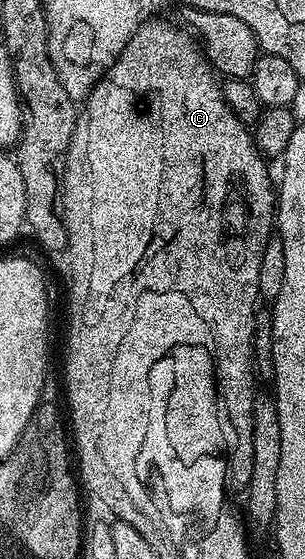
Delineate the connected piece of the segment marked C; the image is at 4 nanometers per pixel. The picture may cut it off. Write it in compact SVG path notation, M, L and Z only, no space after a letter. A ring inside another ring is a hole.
M144 20L139 26L135 28L134 35L129 39L127 46L121 51L121 55L118 57L117 61L111 65L110 71L107 72L106 76L102 78L91 89L91 93L84 100L82 109L78 112L75 119L75 125L73 129L73 136L70 139L69 147L66 149L66 161L65 161L65 171L63 172L62 181L62 210L63 210L63 220L66 227L67 235L67 247L65 250L65 256L71 260L71 326L67 329L67 343L71 347L87 347L87 353L75 353L72 355L71 359L75 363L87 363L87 371L77 371L70 375L69 383L73 387L93 387L90 389L87 396L84 398L79 393L71 393L67 397L67 401L72 405L73 408L86 411L88 409L97 408L99 403L103 405L111 405L111 409L107 409L107 425L103 425L103 449L107 449L107 453L111 453L111 449L123 449L123 453L127 453L127 449L131 449L131 445L137 443L143 443L143 433L148 430L149 419L152 417L153 420L157 422L165 422L166 427L163 428L163 434L165 434L165 440L163 440L163 445L171 445L171 453L179 453L179 457L183 457L183 453L187 453L187 457L195 457L195 453L199 453L199 457L211 457L212 454L220 454L221 446L223 444L222 437L222 423L220 421L220 398L216 388L216 376L215 369L212 366L212 360L203 354L199 345L205 339L205 327L201 321L197 321L197 317L191 313L191 309L187 309L187 301L179 295L179 297L165 297L165 289L173 283L177 285L177 275L185 273L189 277L189 293L193 295L193 301L195 301L195 307L199 311L199 315L205 315L207 323L211 325L213 333L215 333L215 339L219 341L219 345L227 351L231 351L233 355L250 355L251 343L253 341L253 335L255 334L255 314L257 312L257 306L260 304L261 298L259 295L259 276L261 275L261 255L265 251L265 247L268 245L268 239L273 235L275 229L275 214L277 211L277 195L275 192L275 187L273 182L269 178L268 162L264 159L264 156L260 153L259 148L254 143L254 136L252 132L247 128L243 121L237 119L236 113L232 110L227 103L225 103L224 93L222 89L222 84L219 82L218 76L215 70L211 66L211 62L206 57L206 53L202 50L202 46L194 39L189 39L185 37L183 33L184 26L182 24L174 25L171 21L147 21ZM131 217L133 219L141 219L141 223L145 227L151 227L155 229L157 225L165 225L169 223L171 229L179 229L177 231L177 237L169 243L169 245L129 245L129 223L131 223Z

